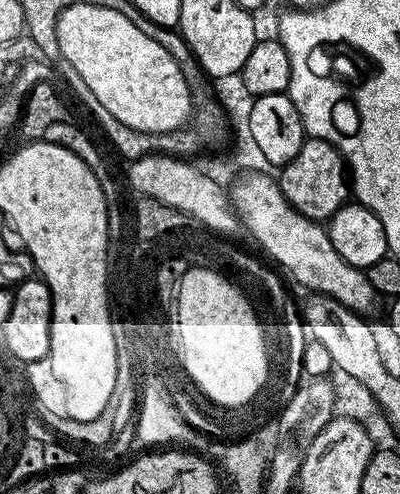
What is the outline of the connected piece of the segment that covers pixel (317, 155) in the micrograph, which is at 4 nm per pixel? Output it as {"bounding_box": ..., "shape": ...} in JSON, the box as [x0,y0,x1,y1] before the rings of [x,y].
{"bounding_box":[279,139,351,221],"shape":[[[306,139],[305,144],[281,169],[279,183],[287,202],[299,214],[309,220],[328,221],[341,209],[351,196],[351,176],[347,171],[345,157],[331,142]]]}

